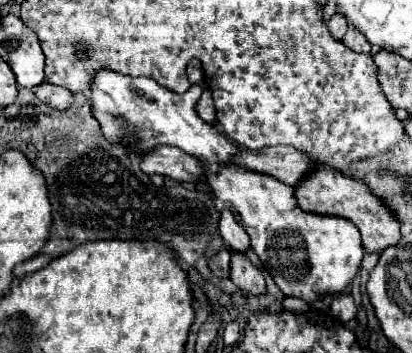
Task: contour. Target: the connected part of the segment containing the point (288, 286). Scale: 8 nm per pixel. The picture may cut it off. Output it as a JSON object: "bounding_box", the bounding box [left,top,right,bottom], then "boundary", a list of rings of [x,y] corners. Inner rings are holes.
{"bounding_box":[89,69,365,305],"boundary":[[[97,69],[93,75],[89,87],[91,111],[107,141],[121,145],[129,155],[137,157],[155,147],[171,145],[203,159],[213,195],[223,201],[237,223],[249,233],[253,251],[287,297],[299,297],[313,305],[327,293],[339,295],[349,287],[353,277],[361,271],[361,259],[365,255],[359,229],[343,217],[315,215],[299,209],[293,187],[271,175],[233,165],[231,155],[237,153],[237,147],[227,143],[225,135],[219,133],[215,125],[195,113],[203,83],[191,85],[187,93],[179,95],[147,77],[131,77],[111,69]]]}

